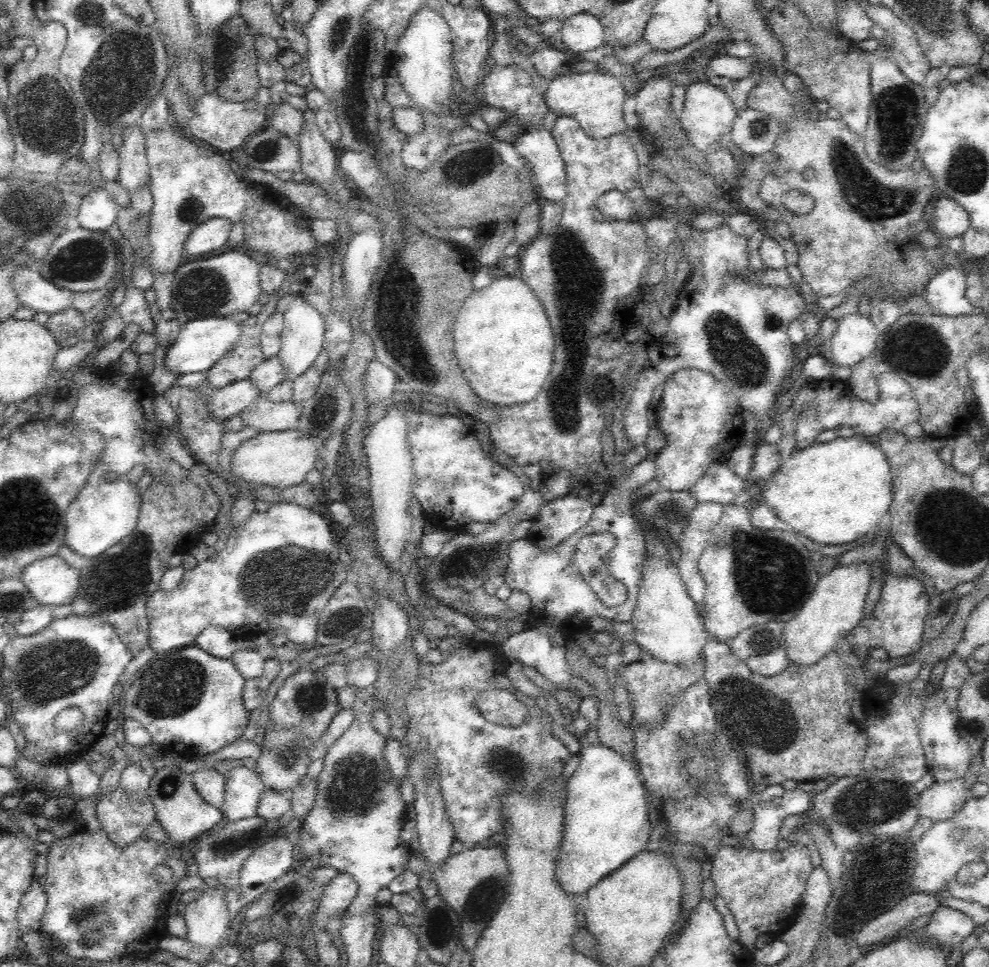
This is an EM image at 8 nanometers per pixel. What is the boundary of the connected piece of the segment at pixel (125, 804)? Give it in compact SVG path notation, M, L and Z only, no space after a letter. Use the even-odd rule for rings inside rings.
M117 788L107 795L102 794L96 803L102 829L118 848L144 836L144 830L155 821L155 810L148 796L138 802Z

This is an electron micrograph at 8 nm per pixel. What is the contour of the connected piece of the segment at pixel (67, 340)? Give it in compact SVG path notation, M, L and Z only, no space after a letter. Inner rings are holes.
M70 306L48 315L45 327L54 335L59 349L64 349L74 346L84 338L82 332L86 324L82 313Z

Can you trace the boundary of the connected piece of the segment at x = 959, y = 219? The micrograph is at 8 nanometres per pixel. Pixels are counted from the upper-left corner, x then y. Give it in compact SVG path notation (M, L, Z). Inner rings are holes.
M939 198L935 209L934 226L942 240L961 237L971 227L968 212L953 198Z

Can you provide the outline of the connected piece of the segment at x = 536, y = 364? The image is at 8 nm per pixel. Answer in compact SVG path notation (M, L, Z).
M504 276L465 300L453 328L454 351L466 380L482 402L512 406L530 402L542 390L554 362L554 335L535 292L516 276Z

